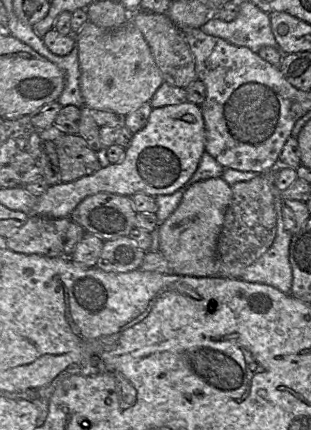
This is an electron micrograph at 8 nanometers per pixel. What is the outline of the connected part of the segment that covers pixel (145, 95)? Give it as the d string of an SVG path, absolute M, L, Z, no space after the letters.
M87 20L75 34L80 67L80 90L84 105L125 117L152 96L164 82L142 32L128 20L114 29L101 28Z

